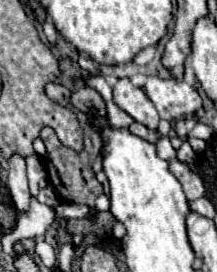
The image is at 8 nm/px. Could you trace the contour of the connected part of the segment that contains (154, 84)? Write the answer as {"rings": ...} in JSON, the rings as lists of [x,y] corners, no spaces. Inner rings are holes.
{"rings":[[[149,76],[143,90],[165,120],[179,120],[201,108],[199,92],[185,80],[161,80],[157,76]]]}

